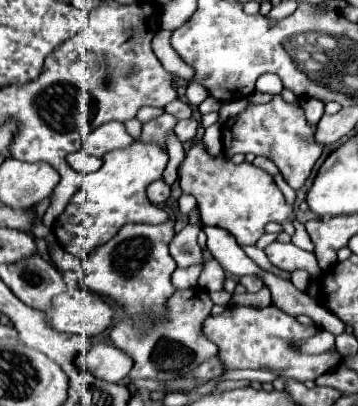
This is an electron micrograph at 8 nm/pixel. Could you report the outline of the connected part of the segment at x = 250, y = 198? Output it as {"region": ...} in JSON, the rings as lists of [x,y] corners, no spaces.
{"region":[[[201,143],[187,151],[179,167],[179,177],[183,193],[191,193],[197,199],[203,225],[215,225],[229,231],[239,245],[255,245],[265,233],[265,225],[271,221],[285,223],[295,219],[293,205],[285,201],[269,173],[247,161],[233,165],[233,161],[211,157]]]}

